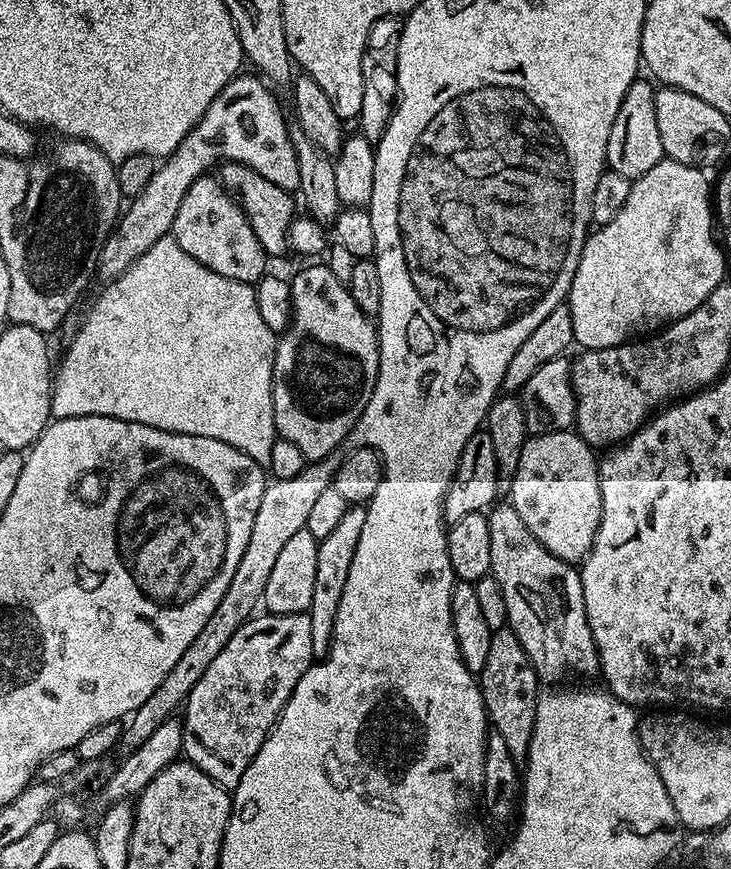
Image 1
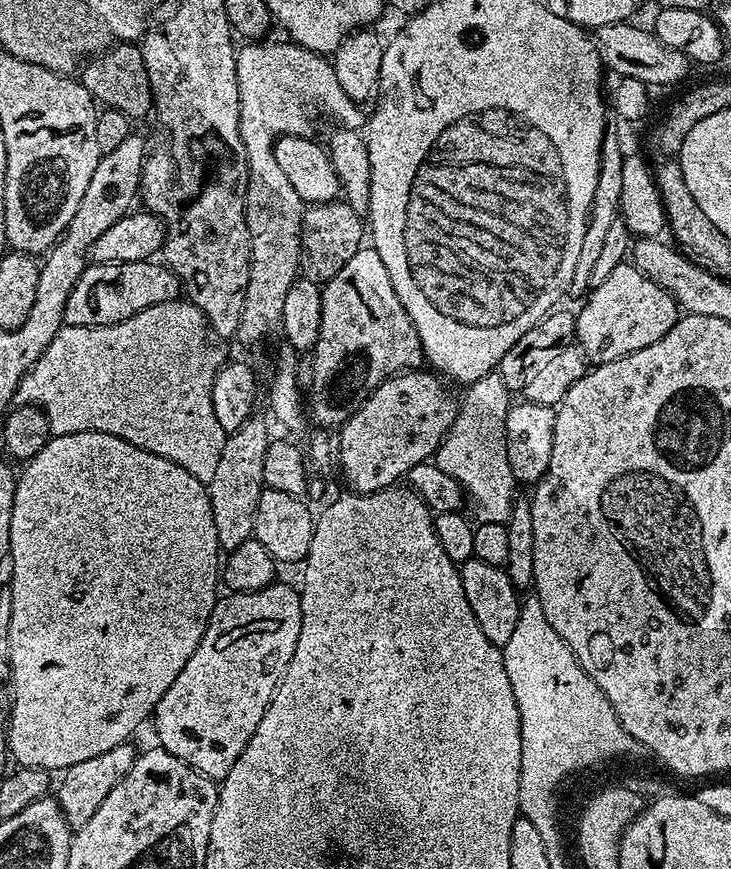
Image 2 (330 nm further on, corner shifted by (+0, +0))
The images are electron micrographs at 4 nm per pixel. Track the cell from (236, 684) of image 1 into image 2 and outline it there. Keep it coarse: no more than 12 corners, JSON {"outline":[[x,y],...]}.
{"outline":[[273,582],[217,599],[154,713],[159,747],[222,782],[304,630]]}

